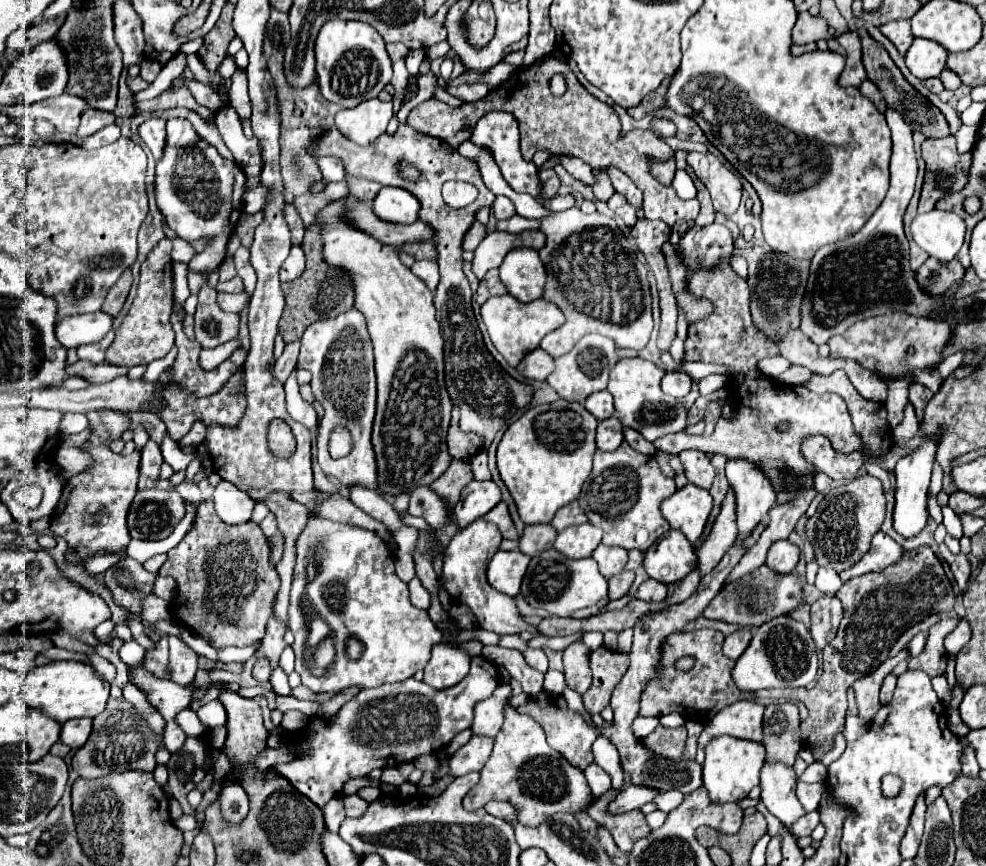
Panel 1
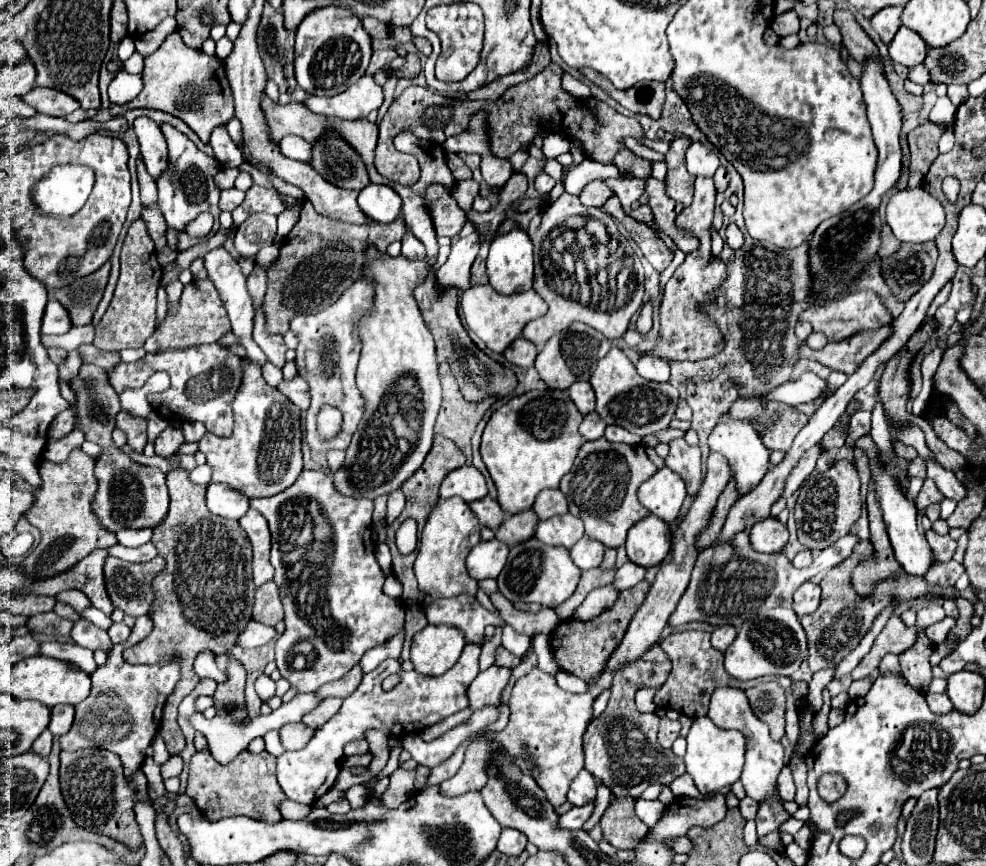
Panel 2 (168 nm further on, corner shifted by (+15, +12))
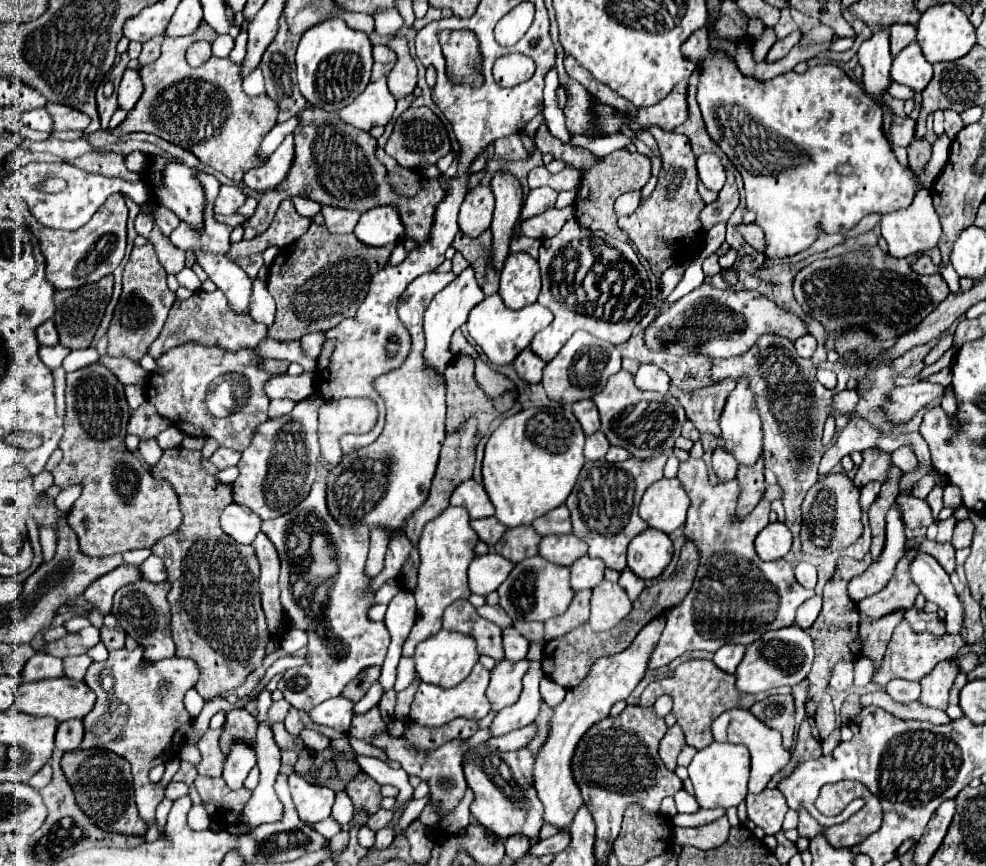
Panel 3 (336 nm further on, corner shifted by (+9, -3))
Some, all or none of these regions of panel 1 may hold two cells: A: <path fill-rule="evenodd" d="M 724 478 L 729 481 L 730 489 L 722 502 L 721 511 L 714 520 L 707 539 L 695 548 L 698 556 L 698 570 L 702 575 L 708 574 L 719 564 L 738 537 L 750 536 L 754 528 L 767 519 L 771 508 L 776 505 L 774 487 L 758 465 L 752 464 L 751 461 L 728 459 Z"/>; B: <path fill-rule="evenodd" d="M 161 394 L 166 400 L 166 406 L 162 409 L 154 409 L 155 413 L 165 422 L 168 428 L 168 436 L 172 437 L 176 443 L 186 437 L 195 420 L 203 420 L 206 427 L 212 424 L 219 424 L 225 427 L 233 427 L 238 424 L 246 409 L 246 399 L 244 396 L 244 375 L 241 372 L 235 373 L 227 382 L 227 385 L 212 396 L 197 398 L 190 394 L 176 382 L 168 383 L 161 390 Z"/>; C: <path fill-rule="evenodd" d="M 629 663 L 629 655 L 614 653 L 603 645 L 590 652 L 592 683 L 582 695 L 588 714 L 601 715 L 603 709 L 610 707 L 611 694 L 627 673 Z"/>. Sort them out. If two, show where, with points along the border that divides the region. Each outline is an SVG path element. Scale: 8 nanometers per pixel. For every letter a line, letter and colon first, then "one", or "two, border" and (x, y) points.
A: two, border (731, 488), (734, 496), (735, 527), (738, 536)
B: one
C: one

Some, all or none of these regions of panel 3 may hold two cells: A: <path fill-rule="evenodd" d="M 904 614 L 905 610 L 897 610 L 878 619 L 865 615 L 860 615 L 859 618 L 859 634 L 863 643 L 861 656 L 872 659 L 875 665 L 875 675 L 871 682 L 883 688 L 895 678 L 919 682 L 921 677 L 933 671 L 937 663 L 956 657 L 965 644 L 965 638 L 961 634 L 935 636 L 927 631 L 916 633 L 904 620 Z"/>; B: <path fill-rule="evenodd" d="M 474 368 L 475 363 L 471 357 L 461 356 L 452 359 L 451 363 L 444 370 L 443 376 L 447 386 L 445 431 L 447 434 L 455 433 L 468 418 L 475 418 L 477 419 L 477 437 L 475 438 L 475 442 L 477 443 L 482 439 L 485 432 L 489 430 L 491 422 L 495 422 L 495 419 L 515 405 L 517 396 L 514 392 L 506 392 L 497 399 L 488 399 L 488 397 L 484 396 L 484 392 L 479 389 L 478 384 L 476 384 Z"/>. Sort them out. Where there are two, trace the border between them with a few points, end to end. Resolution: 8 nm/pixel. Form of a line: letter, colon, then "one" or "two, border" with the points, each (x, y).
A: two, border (903, 620), (893, 629), (885, 646), (884, 654), (876, 668)
B: one

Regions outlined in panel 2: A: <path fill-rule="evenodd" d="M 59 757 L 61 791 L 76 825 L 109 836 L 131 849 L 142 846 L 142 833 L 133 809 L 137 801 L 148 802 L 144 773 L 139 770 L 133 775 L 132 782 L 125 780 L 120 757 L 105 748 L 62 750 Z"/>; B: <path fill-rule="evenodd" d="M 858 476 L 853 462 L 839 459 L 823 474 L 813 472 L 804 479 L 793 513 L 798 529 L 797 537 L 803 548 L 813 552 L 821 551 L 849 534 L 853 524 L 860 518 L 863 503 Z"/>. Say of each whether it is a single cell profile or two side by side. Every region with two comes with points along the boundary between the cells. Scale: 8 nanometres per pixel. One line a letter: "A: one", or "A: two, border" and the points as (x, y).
A: one
B: one

